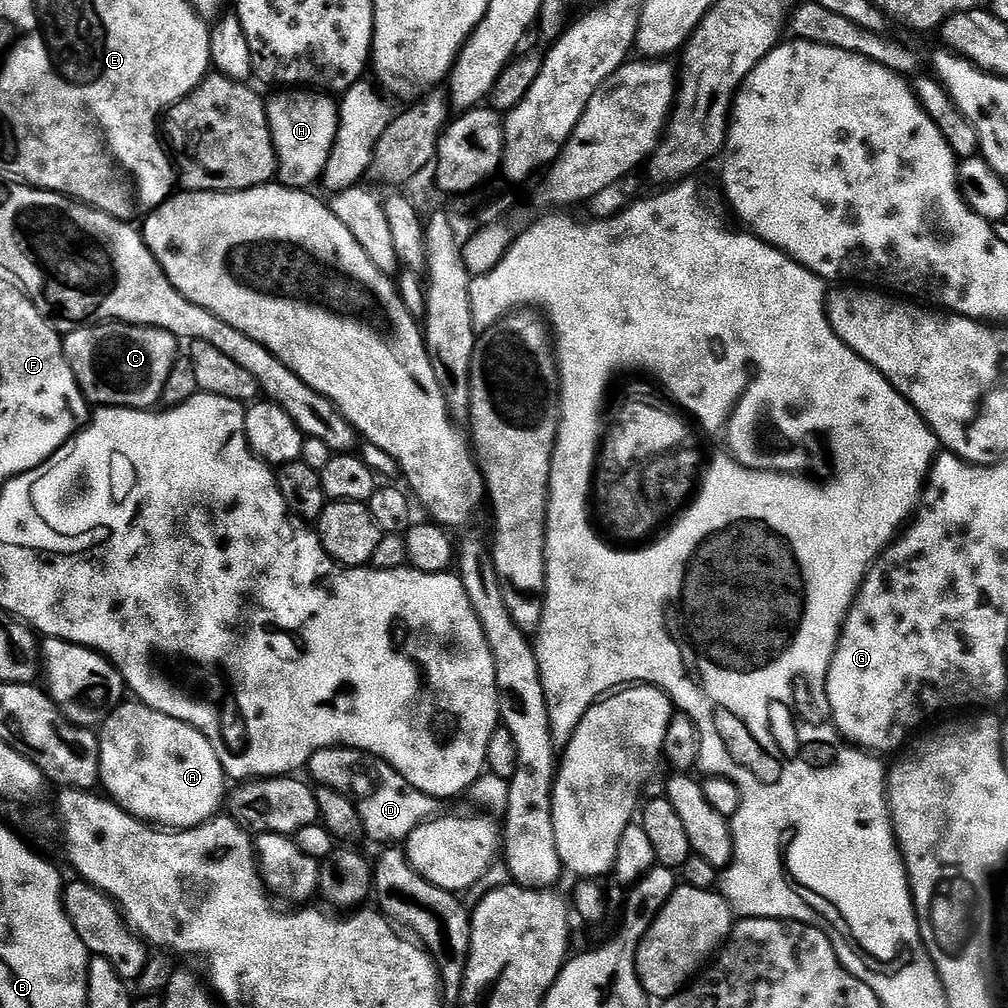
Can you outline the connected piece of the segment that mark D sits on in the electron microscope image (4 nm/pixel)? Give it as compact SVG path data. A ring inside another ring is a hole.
M320 748L308 759L306 772L332 792L345 792L347 799L358 810L363 835L372 840L403 842L417 826L432 819L438 801L422 794L402 774L398 774L384 760L357 748Z

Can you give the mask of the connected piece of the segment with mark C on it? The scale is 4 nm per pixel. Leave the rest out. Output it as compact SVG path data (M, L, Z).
M109 322L79 328L63 337L70 370L89 405L152 410L160 404L162 386L178 355L178 337L161 328Z

